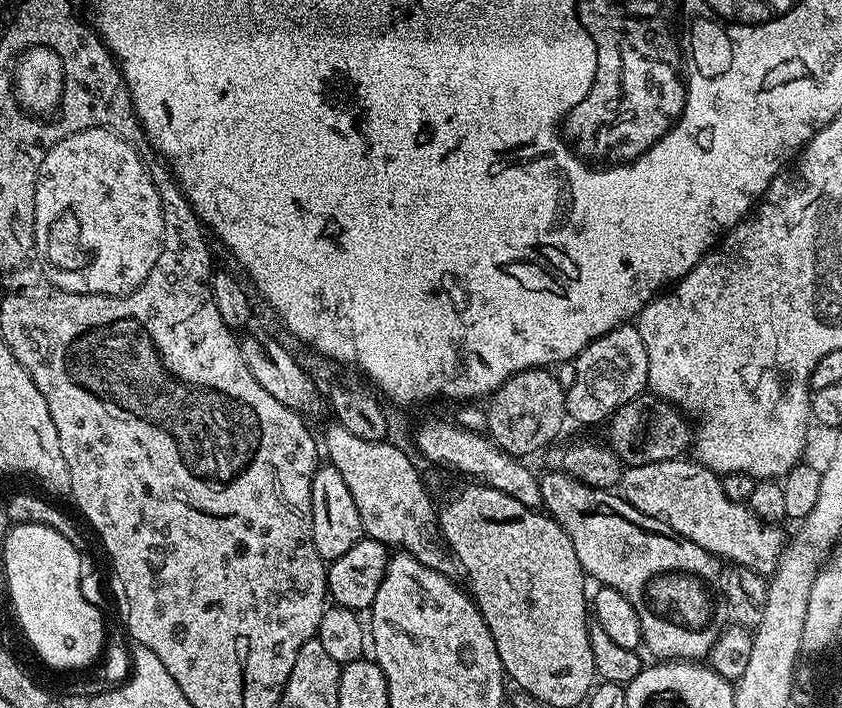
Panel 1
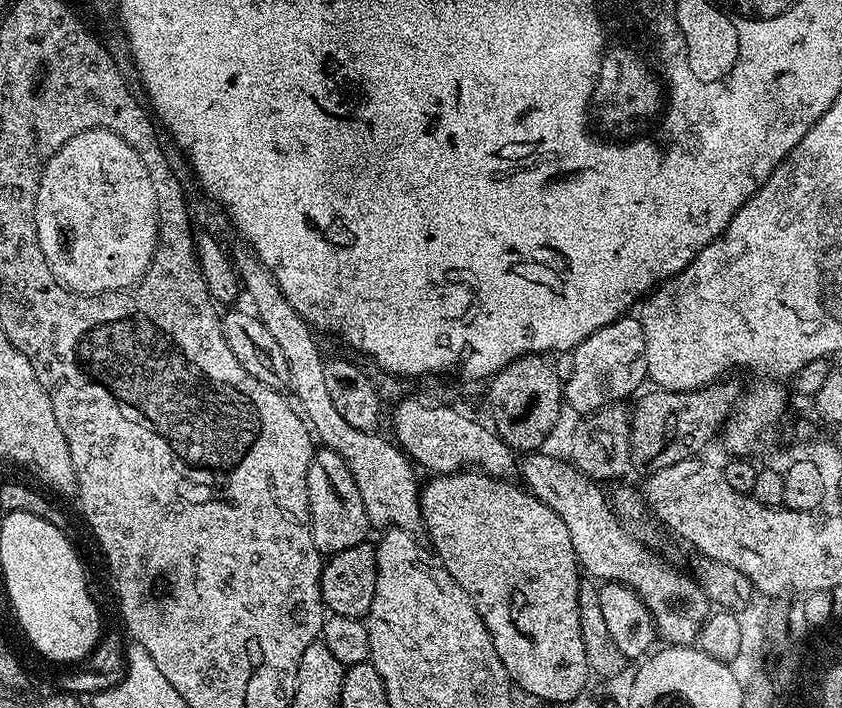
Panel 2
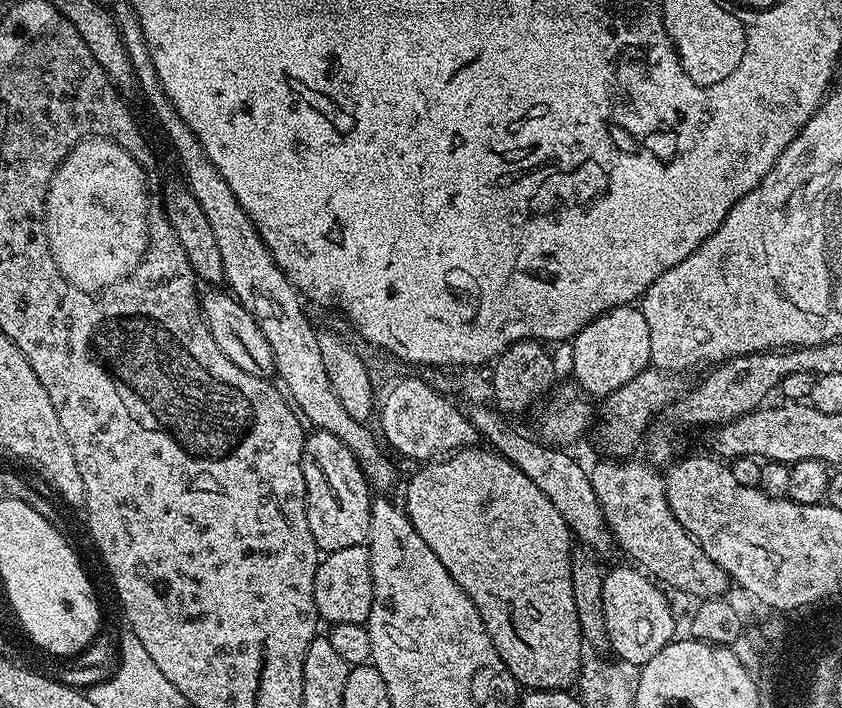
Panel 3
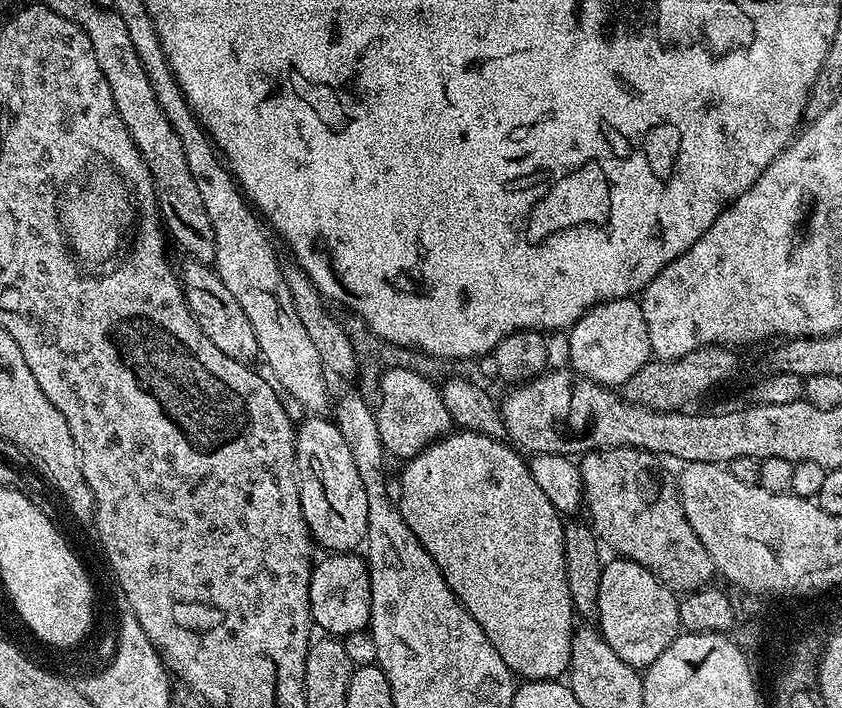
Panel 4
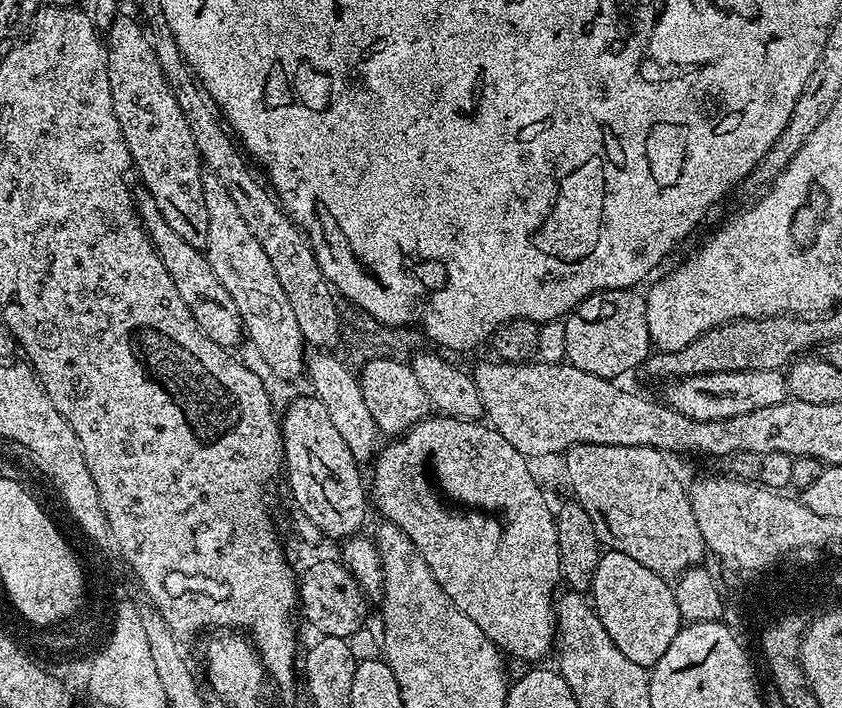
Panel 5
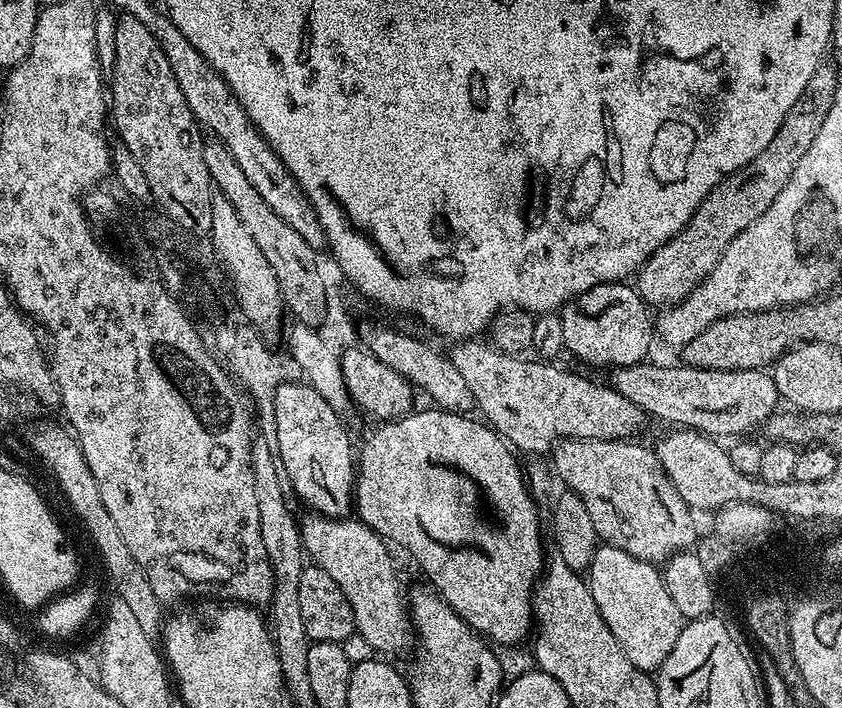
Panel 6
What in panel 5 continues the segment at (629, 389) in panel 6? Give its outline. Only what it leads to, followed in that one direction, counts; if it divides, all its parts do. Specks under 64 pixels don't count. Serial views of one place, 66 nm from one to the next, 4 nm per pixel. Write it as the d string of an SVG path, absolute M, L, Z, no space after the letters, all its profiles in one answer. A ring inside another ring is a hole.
M774 369L706 373L701 376L673 379L667 386L669 386L667 405L683 415L702 422L735 418L768 406L778 406L790 396L787 375Z

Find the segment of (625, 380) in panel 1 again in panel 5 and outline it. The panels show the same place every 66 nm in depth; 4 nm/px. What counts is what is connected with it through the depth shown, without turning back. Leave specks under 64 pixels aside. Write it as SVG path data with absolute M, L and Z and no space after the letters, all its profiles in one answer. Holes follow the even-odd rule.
M631 288L596 292L563 317L567 363L611 381L639 369L648 359L653 342L646 326L646 302L638 293Z

